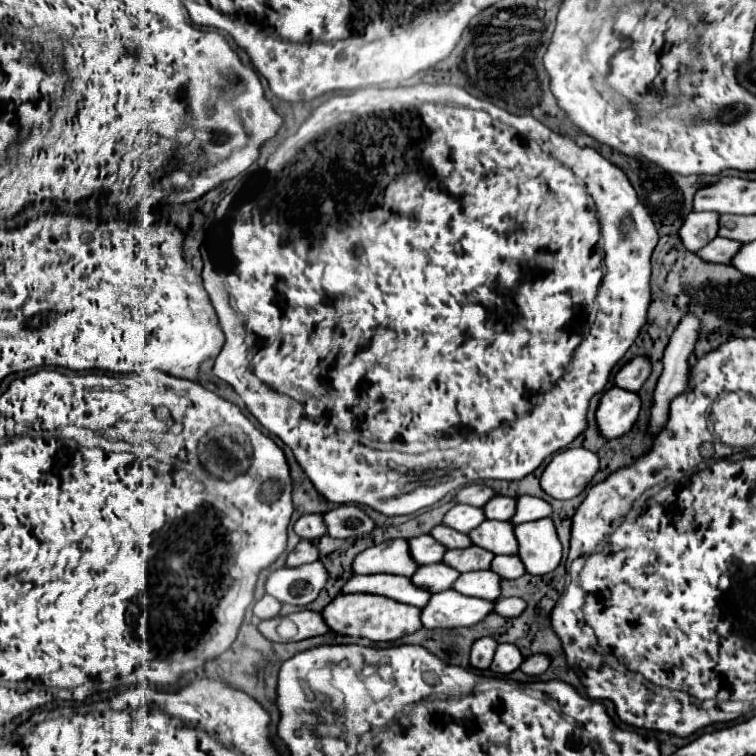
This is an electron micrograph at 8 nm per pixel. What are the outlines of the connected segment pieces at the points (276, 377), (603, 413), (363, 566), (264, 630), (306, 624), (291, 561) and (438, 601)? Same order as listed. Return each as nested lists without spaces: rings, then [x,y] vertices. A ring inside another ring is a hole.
[[[381,84],[381,86],[369,86],[369,88],[361,88],[361,90],[353,90],[353,92],[327,92],[327,94],[321,94],[321,96],[317,96],[317,97],[321,97],[321,98],[320,98],[320,99],[323,99],[323,102],[322,102],[322,103],[321,103],[321,104],[320,104],[320,105],[319,105],[319,104],[318,104],[318,108],[314,108],[314,109],[313,109],[313,110],[312,110],[312,112],[311,112],[311,116],[309,116],[309,118],[307,118],[307,120],[305,120],[305,122],[303,122],[303,126],[301,126],[301,128],[299,128],[299,130],[297,130],[297,134],[293,134],[293,136],[289,136],[289,138],[287,138],[287,140],[285,140],[285,142],[283,142],[283,144],[281,144],[281,146],[279,146],[279,148],[277,148],[277,152],[275,152],[275,154],[273,154],[273,156],[271,156],[271,158],[269,158],[269,162],[267,162],[267,164],[265,164],[265,166],[263,166],[263,168],[259,168],[259,174],[255,174],[255,178],[251,178],[251,182],[263,182],[263,192],[257,192],[257,190],[255,190],[255,194],[251,194],[251,198],[247,198],[247,202],[243,202],[243,206],[239,206],[239,210],[237,210],[237,212],[235,212],[235,218],[233,218],[233,222],[231,222],[231,254],[233,254],[233,256],[235,256],[235,266],[233,266],[233,270],[231,270],[231,256],[229,256],[229,250],[225,250],[225,252],[227,252],[227,254],[223,254],[223,258],[219,258],[219,260],[209,260],[209,258],[207,258],[207,266],[203,266],[203,274],[201,274],[201,278],[203,278],[203,288],[205,288],[205,290],[207,290],[207,294],[209,294],[209,300],[211,300],[211,304],[213,304],[213,308],[215,308],[215,312],[217,312],[217,316],[219,316],[219,324],[221,324],[221,328],[223,328],[223,334],[225,334],[225,344],[223,344],[223,348],[221,348],[221,352],[219,352],[219,356],[217,356],[217,358],[215,358],[215,366],[213,366],[213,374],[215,374],[215,376],[217,376],[217,378],[221,378],[221,380],[225,380],[225,382],[227,382],[227,384],[229,384],[229,386],[233,386],[233,390],[235,390],[235,392],[237,392],[237,394],[239,394],[239,396],[241,396],[241,400],[243,400],[243,402],[245,402],[245,406],[247,406],[247,410],[249,410],[249,412],[251,412],[251,414],[253,414],[253,416],[255,416],[255,418],[257,418],[257,420],[259,420],[259,424],[261,424],[261,426],[263,426],[263,428],[265,428],[265,430],[267,430],[267,432],[271,432],[271,434],[275,434],[275,436],[279,436],[279,438],[281,438],[281,440],[283,440],[283,442],[285,442],[285,444],[287,444],[287,446],[289,446],[289,448],[291,448],[291,450],[293,450],[293,456],[295,456],[295,460],[297,460],[297,464],[299,464],[299,466],[301,466],[301,470],[303,470],[303,472],[305,472],[305,476],[307,476],[307,478],[309,478],[309,480],[311,480],[311,484],[313,484],[313,486],[315,486],[315,490],[317,490],[317,492],[319,492],[319,494],[321,494],[321,496],[323,496],[323,498],[327,498],[327,500],[329,500],[329,502],[335,502],[335,504],[363,504],[363,506],[369,506],[369,508],[373,508],[373,510],[375,510],[375,512],[379,512],[379,514],[385,514],[385,516],[401,516],[401,514],[413,514],[413,512],[417,512],[417,510],[419,510],[419,508],[425,508],[425,506],[431,506],[431,504],[435,504],[435,502],[437,502],[437,500],[441,500],[441,498],[443,498],[443,496],[445,496],[445,494],[449,494],[449,492],[453,492],[453,490],[455,490],[455,488],[461,488],[461,486],[465,486],[465,484],[469,484],[469,482],[477,482],[477,480],[521,480],[521,478],[525,478],[525,476],[527,476],[527,474],[531,474],[531,472],[533,472],[533,470],[535,470],[535,468],[539,468],[539,464],[541,464],[541,462],[543,462],[543,460],[545,460],[545,458],[547,458],[547,456],[551,456],[551,454],[555,454],[555,452],[559,452],[559,450],[563,450],[563,448],[565,448],[565,446],[567,446],[567,444],[569,444],[569,442],[573,442],[573,440],[575,440],[575,438],[577,438],[577,436],[579,436],[579,434],[581,434],[581,432],[583,432],[583,430],[585,430],[585,426],[587,426],[587,422],[585,422],[585,414],[587,414],[587,406],[589,406],[589,400],[591,400],[591,396],[593,396],[593,394],[597,394],[597,392],[601,392],[601,390],[603,390],[603,388],[605,388],[605,384],[607,384],[607,380],[609,380],[609,374],[611,374],[611,368],[613,368],[613,366],[615,366],[615,364],[617,364],[617,360],[619,360],[619,358],[621,358],[621,356],[623,356],[623,354],[625,354],[625,352],[627,352],[627,350],[629,350],[629,346],[631,346],[631,344],[633,344],[633,340],[635,340],[635,338],[637,338],[637,336],[639,336],[639,330],[641,330],[641,326],[643,326],[643,324],[645,324],[645,320],[647,320],[647,308],[649,308],[649,302],[651,302],[651,290],[649,290],[649,276],[651,276],[651,252],[653,252],[653,248],[655,248],[655,246],[657,246],[657,238],[659,238],[659,236],[657,236],[657,230],[655,230],[655,224],[653,224],[653,220],[651,220],[651,216],[649,216],[649,214],[647,214],[647,210],[645,210],[645,206],[643,206],[643,204],[641,204],[641,202],[639,202],[639,198],[637,198],[637,194],[635,194],[635,190],[633,190],[633,186],[631,186],[631,182],[629,182],[629,178],[627,178],[627,176],[625,176],[625,174],[623,174],[623,170],[619,170],[619,168],[617,168],[617,166],[613,166],[613,164],[611,164],[611,162],[609,162],[609,160],[605,160],[605,158],[603,158],[603,156],[601,156],[601,154],[597,154],[597,152],[595,152],[595,150],[593,150],[593,148],[587,148],[587,146],[583,146],[583,148],[581,148],[581,146],[577,146],[577,144],[575,144],[575,142],[573,142],[573,140],[571,140],[571,138],[570,138],[570,137],[568,137],[568,136],[565,136],[565,135],[562,135],[562,134],[559,134],[559,133],[556,133],[556,132],[554,132],[554,131],[553,131],[553,130],[551,130],[551,129],[550,129],[550,128],[548,128],[548,127],[547,127],[547,126],[545,126],[545,125],[544,125],[544,124],[543,124],[543,123],[542,123],[542,122],[540,122],[540,121],[539,121],[539,120],[538,120],[538,119],[536,119],[536,118],[534,118],[534,117],[533,117],[533,116],[531,116],[531,115],[530,115],[530,114],[524,114],[524,115],[516,115],[516,114],[511,114],[511,113],[509,113],[509,112],[505,112],[505,110],[501,110],[501,108],[497,108],[497,106],[493,106],[493,104],[491,104],[491,102],[487,102],[487,100],[483,100],[483,106],[481,106],[481,110],[471,110],[471,108],[461,108],[461,106],[447,106],[447,104],[421,104],[421,106],[419,106],[419,108],[417,108],[417,106],[415,106],[415,104],[411,104],[411,102],[399,102],[399,90],[385,90],[385,89],[386,89],[386,84]],[[319,160],[321,160],[321,168],[311,168],[311,164],[317,164],[317,162],[319,162]],[[599,238],[603,238],[603,252],[599,252],[599,248],[597,248],[597,244],[599,244]],[[219,270],[231,270],[231,272],[229,272],[229,274],[227,274],[227,276],[225,276],[225,282],[227,282],[227,286],[225,286],[225,290],[227,290],[227,294],[215,294],[215,272],[217,272],[217,274],[219,274]],[[229,294],[233,294],[233,298],[235,298],[235,304],[237,304],[237,308],[235,308],[235,310],[233,310],[233,308],[231,308],[231,304],[229,304]],[[599,294],[605,294],[605,306],[603,306],[603,300],[601,300],[601,304],[599,304]],[[575,322],[583,322],[583,326],[591,326],[591,330],[583,330],[583,342],[575,342]],[[247,330],[251,330],[251,332],[253,332],[253,334],[255,334],[255,348],[257,348],[257,352],[255,352],[255,354],[253,354],[253,360],[249,360],[249,358],[247,358],[247,344],[245,344],[245,334],[247,334]],[[255,370],[261,370],[261,372],[263,372],[263,374],[261,374],[261,376],[257,376],[257,372],[255,372]],[[453,426],[459,426],[459,428],[467,428],[467,430],[471,430],[471,440],[467,440],[467,438],[466,438],[466,437],[465,437],[465,432],[461,432],[461,430],[451,430],[451,434],[447,434],[447,431],[446,431],[446,430],[449,430],[449,428],[453,428]]]
[[[609,388],[595,410],[597,430],[605,440],[613,440],[623,436],[631,430],[641,410],[641,400],[637,394],[621,390],[621,388]]]
[[[387,540],[363,550],[353,562],[353,574],[415,574],[417,564],[409,554],[407,540]]]
[[[271,618],[271,620],[263,620],[257,628],[259,628],[259,632],[261,632],[263,636],[267,636],[271,642],[281,642],[281,638],[279,638],[277,632],[275,632],[277,624],[279,624],[279,618]]]
[[[303,610],[303,612],[295,612],[289,616],[289,620],[297,626],[297,634],[295,638],[291,638],[291,642],[299,642],[305,638],[313,638],[313,636],[323,636],[327,632],[327,624],[323,622],[321,614],[311,612],[311,610]]]
[[[301,540],[301,542],[297,544],[297,548],[287,556],[285,566],[287,566],[287,568],[297,568],[297,566],[315,562],[317,558],[319,558],[319,552],[315,550],[315,546],[313,546],[309,540]]]
[[[443,590],[433,594],[427,606],[423,606],[421,624],[425,628],[473,626],[493,612],[493,604],[495,602],[457,594],[455,590]]]

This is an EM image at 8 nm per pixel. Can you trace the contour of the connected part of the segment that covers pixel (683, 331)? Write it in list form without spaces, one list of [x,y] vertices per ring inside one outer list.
[[[689,314],[681,320],[681,324],[671,336],[669,346],[665,348],[665,358],[663,358],[665,368],[657,382],[655,404],[651,410],[651,424],[649,424],[651,434],[657,434],[657,430],[665,426],[669,416],[669,402],[687,388],[689,382],[687,358],[695,348],[697,334],[699,334],[699,320],[693,314]]]

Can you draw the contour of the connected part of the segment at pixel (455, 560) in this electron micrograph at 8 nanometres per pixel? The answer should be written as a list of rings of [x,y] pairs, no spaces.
[[[469,546],[463,550],[447,550],[443,554],[443,564],[455,568],[457,572],[475,572],[475,570],[489,570],[493,554],[481,550],[479,546]]]

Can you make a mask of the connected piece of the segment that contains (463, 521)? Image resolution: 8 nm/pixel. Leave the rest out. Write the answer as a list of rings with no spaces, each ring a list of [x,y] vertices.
[[[455,504],[455,506],[443,516],[443,526],[467,534],[467,532],[473,530],[475,526],[479,526],[483,520],[485,520],[483,508],[475,508],[475,506],[467,506],[467,504]]]

